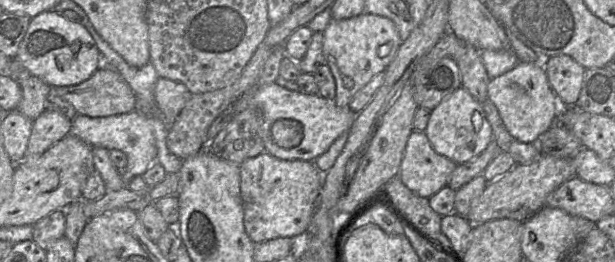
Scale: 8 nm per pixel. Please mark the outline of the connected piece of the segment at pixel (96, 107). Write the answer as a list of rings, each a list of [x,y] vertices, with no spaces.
[[[100,67],[86,81],[72,86],[52,86],[49,94],[56,94],[70,103],[77,115],[107,117],[132,112],[136,97],[119,72],[110,67]]]

